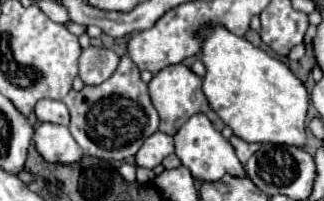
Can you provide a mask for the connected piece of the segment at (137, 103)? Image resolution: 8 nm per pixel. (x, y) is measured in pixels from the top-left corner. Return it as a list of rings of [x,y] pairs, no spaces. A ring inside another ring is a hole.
[[[121,57],[117,71],[101,85],[85,87],[81,91],[69,91],[63,103],[69,107],[71,123],[69,131],[81,145],[85,155],[99,159],[123,161],[137,153],[141,143],[151,137],[159,127],[159,115],[149,99],[147,85],[139,77],[139,69],[129,59]]]

